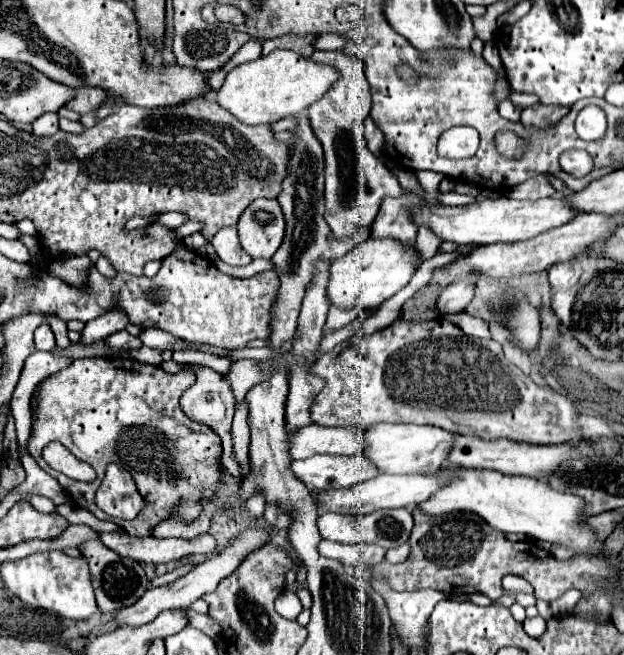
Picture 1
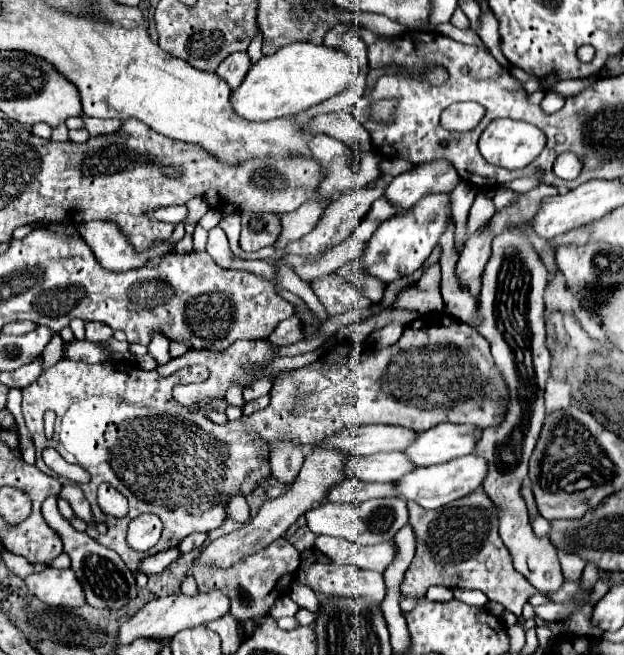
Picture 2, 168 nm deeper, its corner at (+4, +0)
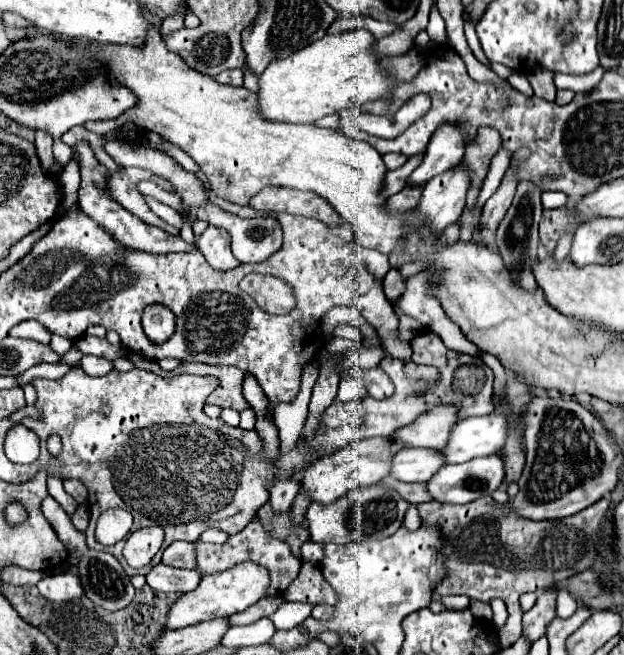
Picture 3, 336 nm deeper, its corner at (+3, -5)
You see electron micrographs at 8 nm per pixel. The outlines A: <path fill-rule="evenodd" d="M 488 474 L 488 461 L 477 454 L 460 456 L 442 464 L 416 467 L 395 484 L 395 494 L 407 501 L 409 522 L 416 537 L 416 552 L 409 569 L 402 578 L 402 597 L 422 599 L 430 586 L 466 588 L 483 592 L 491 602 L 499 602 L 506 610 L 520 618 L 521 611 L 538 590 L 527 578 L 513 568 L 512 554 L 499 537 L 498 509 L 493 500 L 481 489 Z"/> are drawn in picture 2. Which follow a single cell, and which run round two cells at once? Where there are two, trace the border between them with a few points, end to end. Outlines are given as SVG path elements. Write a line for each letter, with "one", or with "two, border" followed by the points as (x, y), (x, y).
A: two, border (480, 488), (436, 508), (425, 508), (415, 501), (407, 501)

